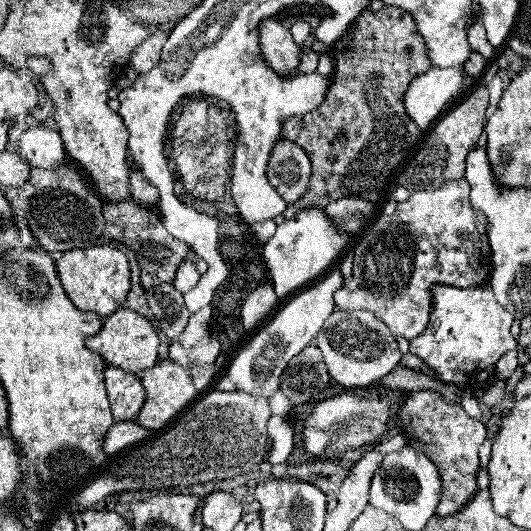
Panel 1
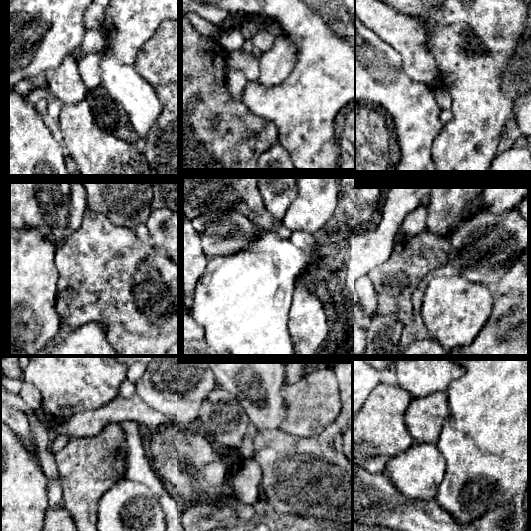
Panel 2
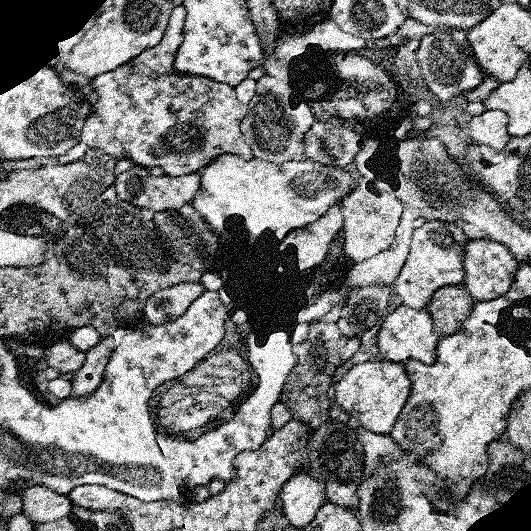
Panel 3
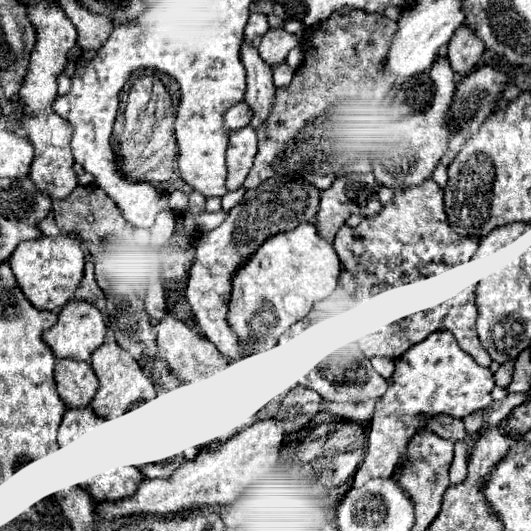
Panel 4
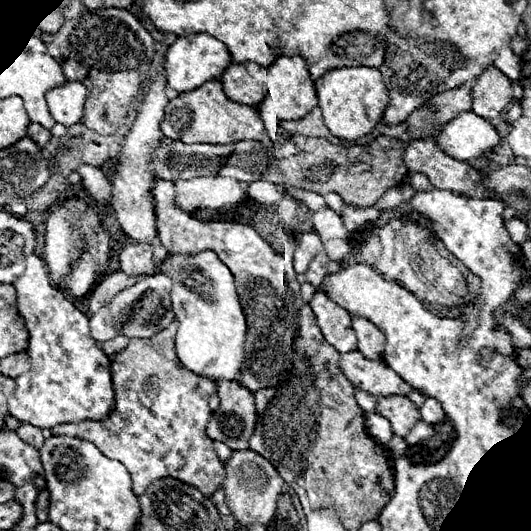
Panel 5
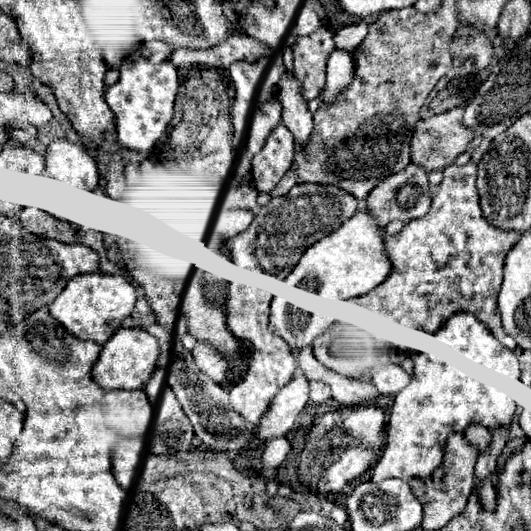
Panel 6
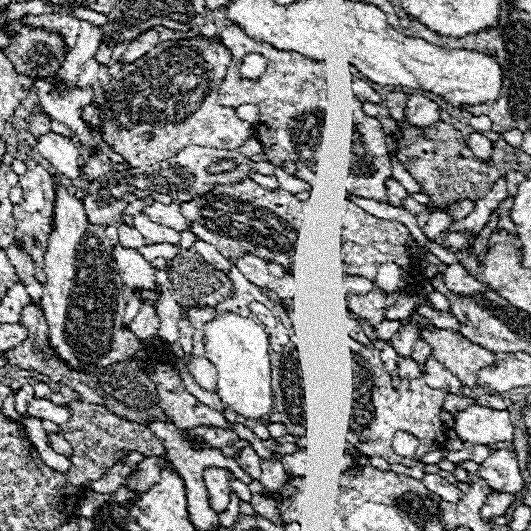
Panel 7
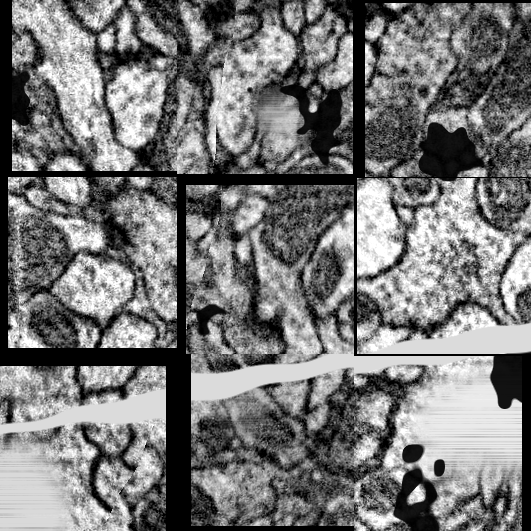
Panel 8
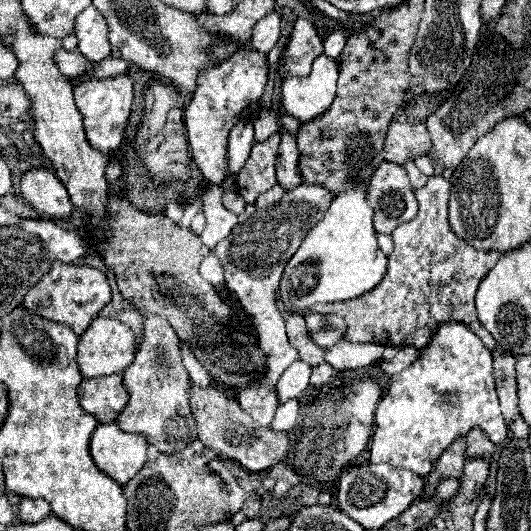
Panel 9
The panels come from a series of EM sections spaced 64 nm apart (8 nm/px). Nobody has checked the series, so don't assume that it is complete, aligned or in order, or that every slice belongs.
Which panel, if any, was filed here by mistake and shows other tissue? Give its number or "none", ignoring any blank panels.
7

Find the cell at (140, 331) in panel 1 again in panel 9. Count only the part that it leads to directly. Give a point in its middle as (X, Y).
(107, 347)

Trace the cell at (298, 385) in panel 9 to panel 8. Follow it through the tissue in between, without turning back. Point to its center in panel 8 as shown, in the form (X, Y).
(329, 381)

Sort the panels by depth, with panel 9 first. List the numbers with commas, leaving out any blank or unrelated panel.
9, 8, 6, 5, 4, 3, 2, 1

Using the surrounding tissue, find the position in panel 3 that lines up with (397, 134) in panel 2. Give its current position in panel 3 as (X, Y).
(206, 432)

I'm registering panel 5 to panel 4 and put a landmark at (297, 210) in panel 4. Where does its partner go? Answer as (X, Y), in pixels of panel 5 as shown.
(255, 363)

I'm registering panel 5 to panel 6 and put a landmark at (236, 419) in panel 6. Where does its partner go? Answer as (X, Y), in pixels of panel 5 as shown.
(152, 179)

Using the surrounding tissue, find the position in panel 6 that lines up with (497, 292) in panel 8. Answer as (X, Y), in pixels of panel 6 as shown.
(493, 306)

